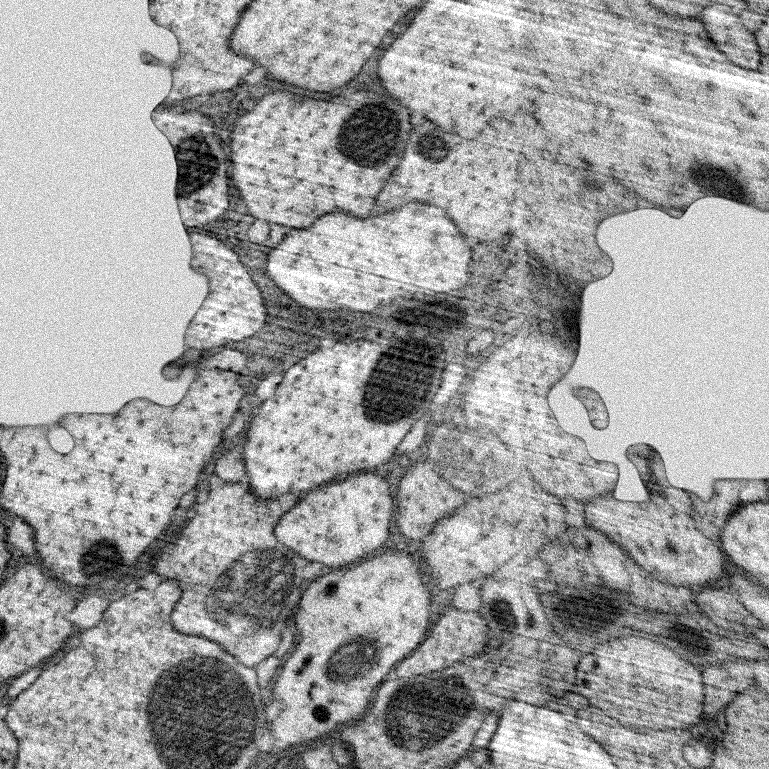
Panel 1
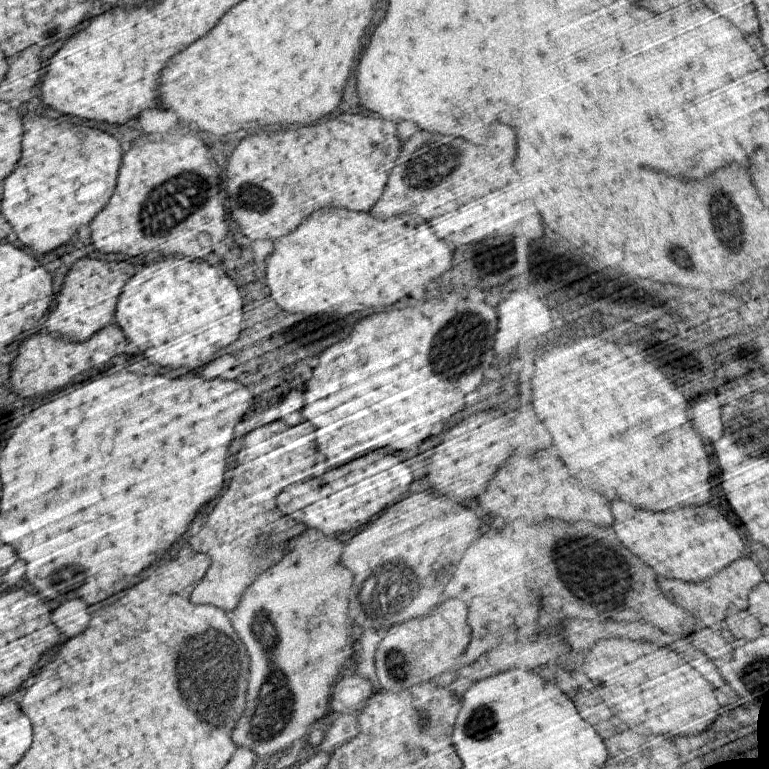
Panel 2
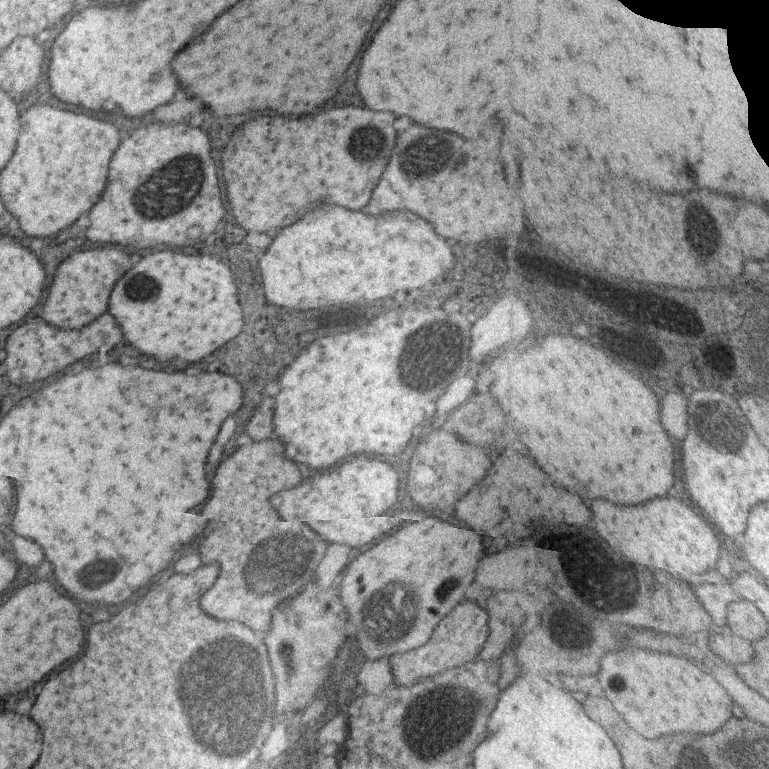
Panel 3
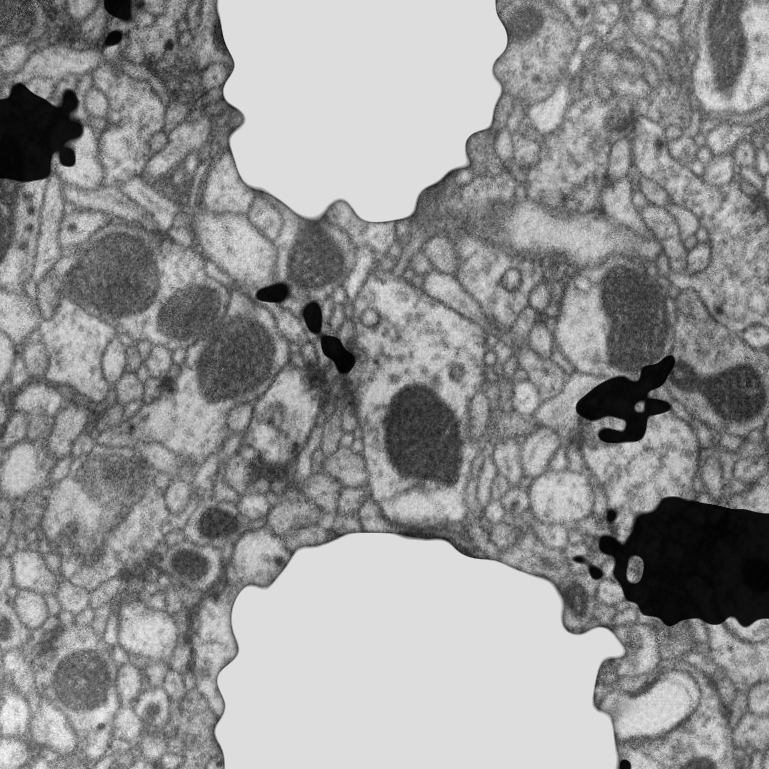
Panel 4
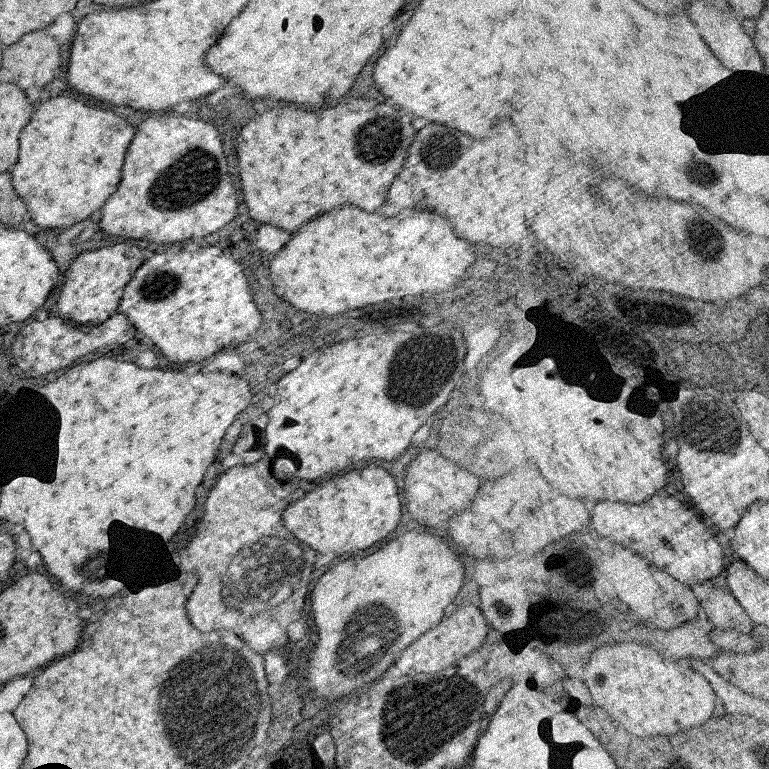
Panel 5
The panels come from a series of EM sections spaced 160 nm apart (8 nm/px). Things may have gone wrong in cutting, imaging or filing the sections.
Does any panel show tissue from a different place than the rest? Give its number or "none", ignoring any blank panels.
4

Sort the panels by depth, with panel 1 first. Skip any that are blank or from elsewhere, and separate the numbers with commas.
1, 5, 3, 2

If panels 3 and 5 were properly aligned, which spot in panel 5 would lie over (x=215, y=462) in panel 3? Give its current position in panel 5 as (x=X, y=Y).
(x=227, y=464)

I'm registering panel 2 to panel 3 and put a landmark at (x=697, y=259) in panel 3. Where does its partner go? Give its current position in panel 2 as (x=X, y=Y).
(x=709, y=261)

